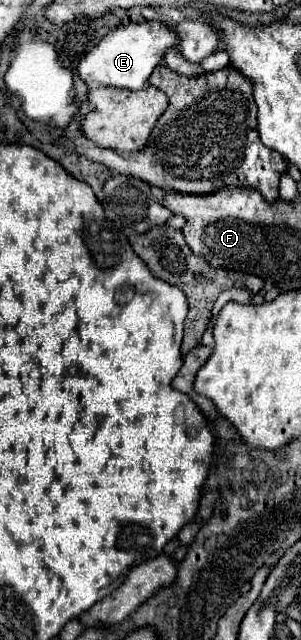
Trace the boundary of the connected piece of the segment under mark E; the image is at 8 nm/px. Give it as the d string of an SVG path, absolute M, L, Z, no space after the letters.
M141 22L127 24L111 30L103 40L81 58L77 72L87 86L111 86L141 90L147 86L147 80L153 68L163 60L163 52L177 46L177 36L171 32L171 26L165 22Z

